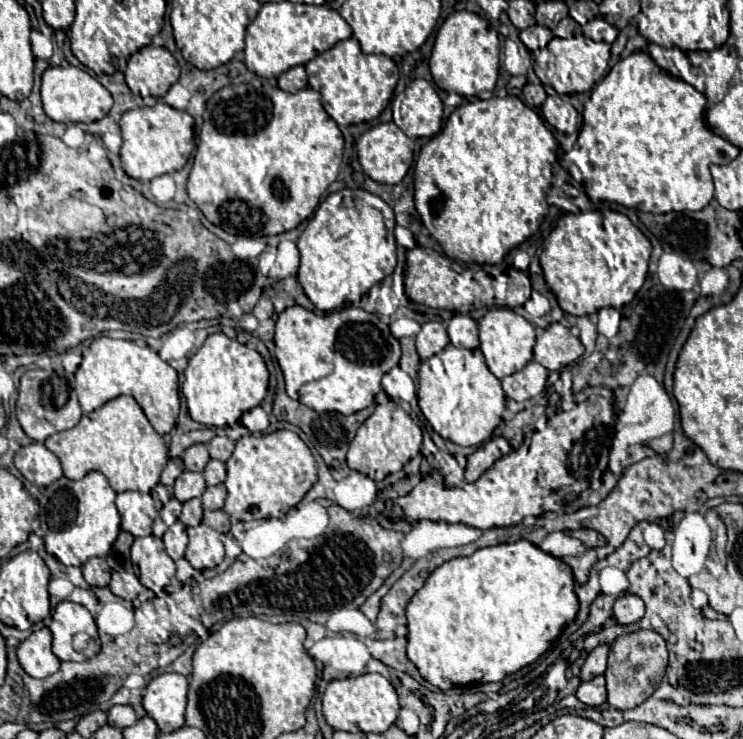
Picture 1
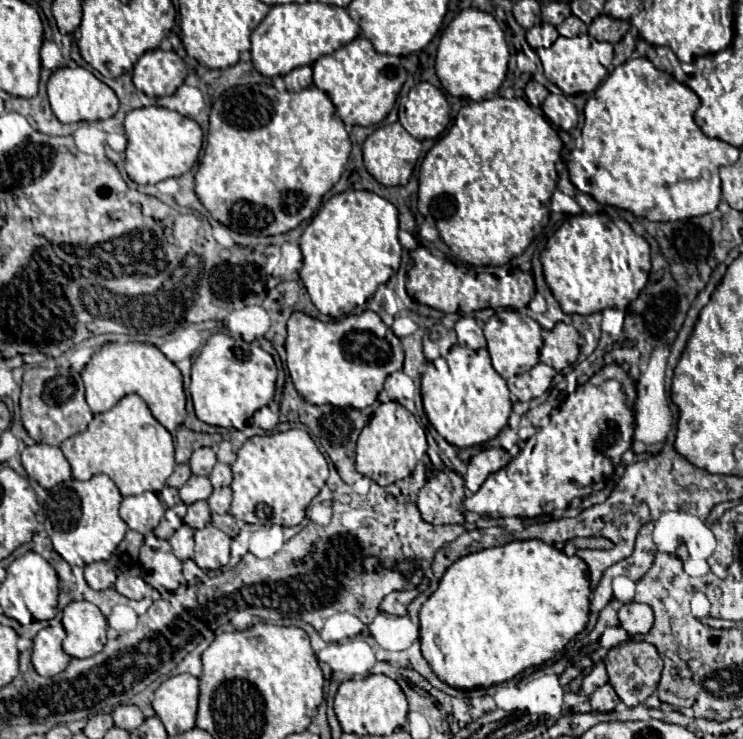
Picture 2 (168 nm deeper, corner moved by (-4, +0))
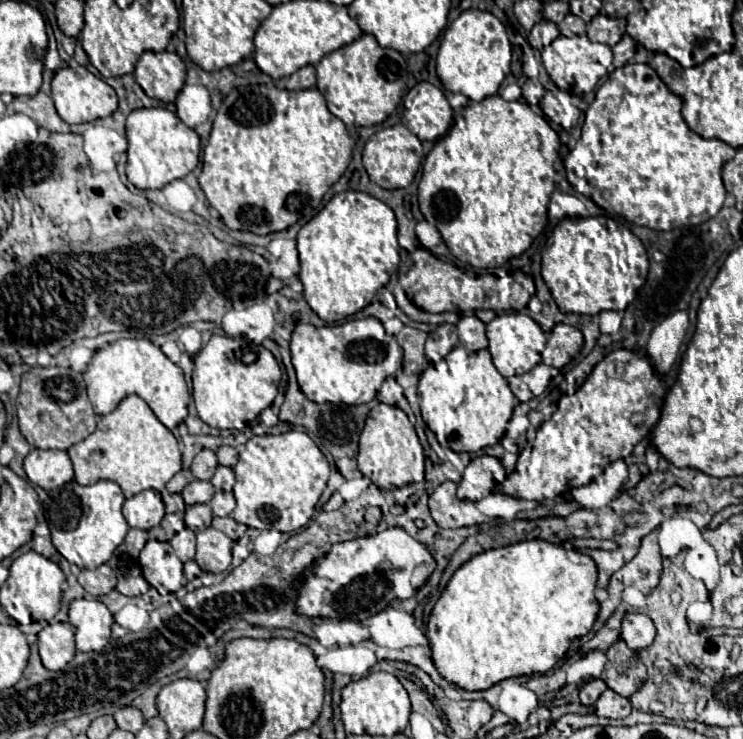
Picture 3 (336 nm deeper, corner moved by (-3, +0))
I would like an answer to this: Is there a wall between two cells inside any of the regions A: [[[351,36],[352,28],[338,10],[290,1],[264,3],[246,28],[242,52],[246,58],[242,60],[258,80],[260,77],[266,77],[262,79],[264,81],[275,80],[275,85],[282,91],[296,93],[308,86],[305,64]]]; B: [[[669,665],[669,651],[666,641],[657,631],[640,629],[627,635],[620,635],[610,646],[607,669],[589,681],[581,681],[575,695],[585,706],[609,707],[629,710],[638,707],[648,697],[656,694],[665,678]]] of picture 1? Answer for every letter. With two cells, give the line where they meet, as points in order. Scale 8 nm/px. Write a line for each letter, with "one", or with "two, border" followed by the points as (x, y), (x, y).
A: two, border (304, 66), (302, 64), (292, 66), (282, 72), (275, 80)
B: two, border (603, 675), (606, 689), (606, 706)

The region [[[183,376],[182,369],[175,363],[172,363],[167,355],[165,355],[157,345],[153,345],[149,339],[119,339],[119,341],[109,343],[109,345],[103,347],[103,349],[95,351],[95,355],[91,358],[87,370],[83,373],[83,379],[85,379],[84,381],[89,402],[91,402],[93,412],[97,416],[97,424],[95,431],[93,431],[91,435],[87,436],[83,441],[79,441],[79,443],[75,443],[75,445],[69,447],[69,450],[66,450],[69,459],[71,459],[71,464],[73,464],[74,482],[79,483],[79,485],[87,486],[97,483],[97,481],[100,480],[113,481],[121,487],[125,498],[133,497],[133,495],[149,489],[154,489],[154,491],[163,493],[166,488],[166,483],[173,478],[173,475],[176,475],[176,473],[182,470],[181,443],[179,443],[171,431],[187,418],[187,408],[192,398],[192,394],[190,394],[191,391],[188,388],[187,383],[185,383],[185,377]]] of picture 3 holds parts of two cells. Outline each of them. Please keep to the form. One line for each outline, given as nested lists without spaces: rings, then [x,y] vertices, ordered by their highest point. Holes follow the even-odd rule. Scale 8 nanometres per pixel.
[[[119,339],[119,341],[109,343],[107,347],[95,351],[87,370],[83,373],[87,396],[97,417],[114,411],[119,402],[128,395],[137,395],[149,405],[157,419],[171,431],[187,418],[187,408],[192,398],[183,376],[182,369],[172,363],[167,355],[157,345],[153,345],[149,339]]]
[[[128,395],[119,402],[114,411],[98,416],[95,431],[83,441],[69,447],[66,452],[73,464],[74,482],[87,486],[100,480],[113,481],[121,487],[125,498],[149,489],[163,493],[166,483],[182,470],[181,443],[171,430],[157,419],[149,405],[137,395]]]

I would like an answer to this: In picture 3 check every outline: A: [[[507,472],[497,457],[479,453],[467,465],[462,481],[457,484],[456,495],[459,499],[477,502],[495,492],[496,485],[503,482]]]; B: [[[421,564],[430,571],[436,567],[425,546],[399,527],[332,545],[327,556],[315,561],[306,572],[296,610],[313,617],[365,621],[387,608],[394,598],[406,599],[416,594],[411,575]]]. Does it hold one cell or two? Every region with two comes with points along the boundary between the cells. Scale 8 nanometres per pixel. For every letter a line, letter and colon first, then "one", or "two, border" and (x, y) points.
A: one
B: one

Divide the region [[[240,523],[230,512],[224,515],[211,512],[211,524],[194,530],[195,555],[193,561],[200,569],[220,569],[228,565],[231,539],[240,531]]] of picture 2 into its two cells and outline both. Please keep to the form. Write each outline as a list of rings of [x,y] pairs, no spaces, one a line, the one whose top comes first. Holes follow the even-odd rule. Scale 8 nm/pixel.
[[[211,512],[211,525],[214,525],[214,527],[217,527],[231,538],[235,538],[239,534],[241,526],[230,512],[224,513],[224,515]]]
[[[208,524],[202,529],[194,530],[195,555],[193,561],[200,569],[220,569],[228,565],[230,555],[231,537]]]

